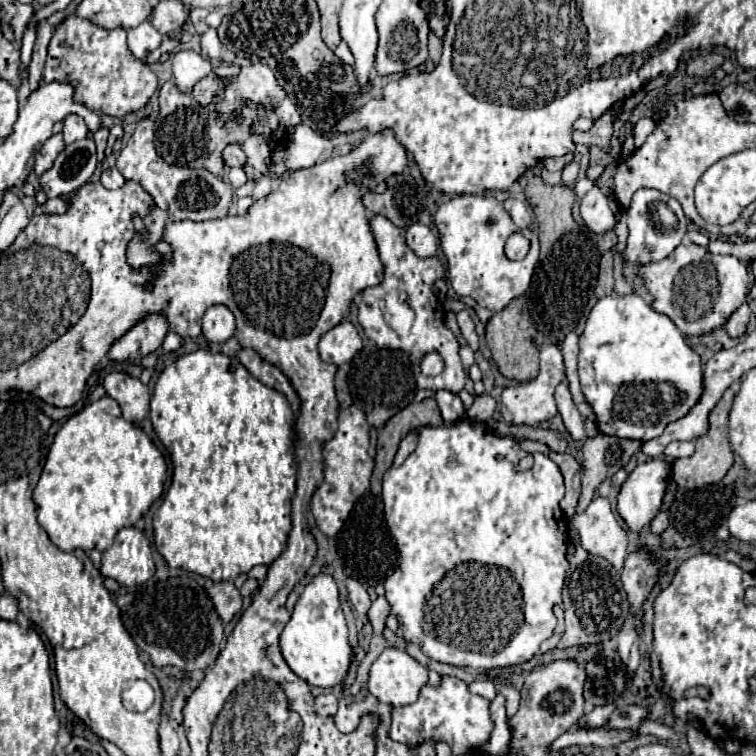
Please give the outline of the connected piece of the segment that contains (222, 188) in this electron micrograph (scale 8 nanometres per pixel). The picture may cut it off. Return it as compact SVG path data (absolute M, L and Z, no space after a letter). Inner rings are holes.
M144 118L138 122L136 130L128 138L126 146L118 154L116 168L126 180L136 180L142 184L142 188L156 200L156 206L170 214L174 220L210 220L210 218L224 218L228 214L228 208L232 204L232 186L222 180L222 176L216 176L208 172L206 168L186 168L168 164L160 158L160 154L154 148L154 120Z

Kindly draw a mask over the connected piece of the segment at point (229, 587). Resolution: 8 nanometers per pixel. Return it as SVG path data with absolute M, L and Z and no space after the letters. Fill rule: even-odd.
M232 580L216 582L208 588L208 594L210 594L214 608L216 608L218 616L222 618L222 622L232 622L234 616L242 608L242 596L240 596L238 588L234 586L234 582Z

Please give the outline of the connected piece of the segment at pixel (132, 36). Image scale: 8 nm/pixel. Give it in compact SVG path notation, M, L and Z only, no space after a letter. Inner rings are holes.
M146 20L128 30L128 48L138 60L146 60L146 56L160 46L162 38L164 36L158 34L158 30L154 30L154 26Z

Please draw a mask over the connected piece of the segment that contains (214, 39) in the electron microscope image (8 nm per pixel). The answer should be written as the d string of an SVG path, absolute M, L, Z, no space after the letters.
M209 28L208 32L202 34L202 50L204 50L214 62L218 62L218 60L232 60L232 58L234 58L232 52L222 54L222 44L220 44L220 40L218 40L218 36L216 36L216 28Z

